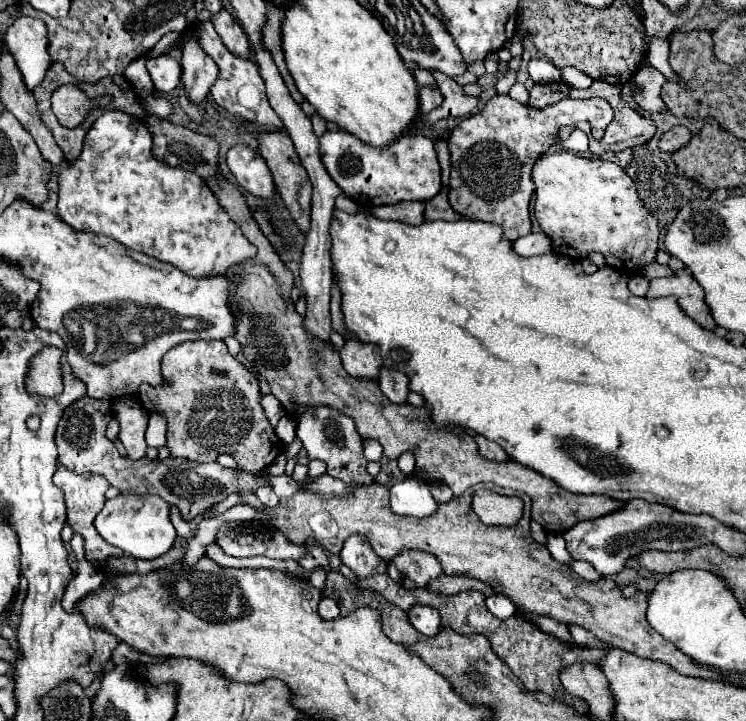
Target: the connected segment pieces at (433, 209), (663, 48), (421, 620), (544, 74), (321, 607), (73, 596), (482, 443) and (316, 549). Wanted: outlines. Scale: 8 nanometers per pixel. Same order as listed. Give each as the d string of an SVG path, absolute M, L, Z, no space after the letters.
M446 190L438 192L432 200L426 202L424 220L426 220L426 222L432 222L432 220L438 220L438 218L444 218L444 220L460 220L460 218L462 218L462 216L456 214L456 212L452 210L452 206L448 204Z
M654 40L650 42L648 50L648 60L654 68L658 68L670 82L680 82L680 76L672 70L668 62L668 40Z
M412 606L408 612L406 612L410 624L426 634L426 636L434 636L436 632L440 632L442 628L442 616L436 608L430 608L430 606Z
M532 58L528 62L528 72L530 72L530 78L536 82L536 84L546 84L546 82L558 82L560 80L560 72L558 68L546 60L546 58Z
M322 598L320 604L318 604L318 614L320 614L324 620L334 620L334 618L340 616L340 606L338 606L334 600Z
M78 558L76 580L70 580L62 596L62 608L66 608L66 612L72 612L76 600L86 596L90 590L96 590L102 582L104 582L104 574L94 564L90 564L86 558Z
M476 436L474 438L476 440L476 444L478 444L478 450L480 450L480 454L484 456L484 458L488 458L488 460L508 460L508 454L498 446L498 444L494 444L492 440L486 440L486 438L482 438L482 436Z
M320 544L308 546L308 558L306 558L306 560L300 560L300 564L302 564L306 570L310 570L310 572L314 572L314 570L324 570L326 574L332 572L332 568L330 568L330 564L328 564L328 556L326 556L326 552L322 550Z

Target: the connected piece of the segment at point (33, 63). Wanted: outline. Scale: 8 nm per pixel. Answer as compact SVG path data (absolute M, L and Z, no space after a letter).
M20 16L4 34L6 48L22 72L28 92L34 92L44 80L52 60L48 54L48 30L41 19Z

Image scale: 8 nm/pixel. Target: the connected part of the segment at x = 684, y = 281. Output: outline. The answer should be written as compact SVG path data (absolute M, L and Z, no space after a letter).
M682 268L666 278L654 278L650 280L650 288L646 292L646 298L660 298L660 296L676 296L678 306L690 316L698 326L706 330L714 330L716 324L704 306L704 290L694 280L694 276Z

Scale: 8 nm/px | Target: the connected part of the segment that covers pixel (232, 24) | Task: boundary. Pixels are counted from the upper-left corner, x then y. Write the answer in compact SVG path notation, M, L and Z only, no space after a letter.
M222 10L210 16L210 22L214 24L218 36L226 44L226 48L238 56L248 56L248 38L244 36L240 24L230 16L230 12Z

